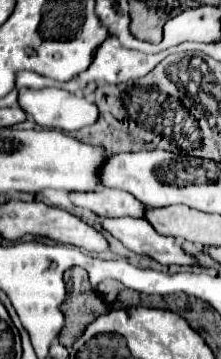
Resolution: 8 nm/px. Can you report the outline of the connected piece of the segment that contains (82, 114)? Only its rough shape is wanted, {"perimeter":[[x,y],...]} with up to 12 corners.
{"perimeter":[[21,88],[19,106],[43,128],[89,126],[97,106],[59,88]]}

